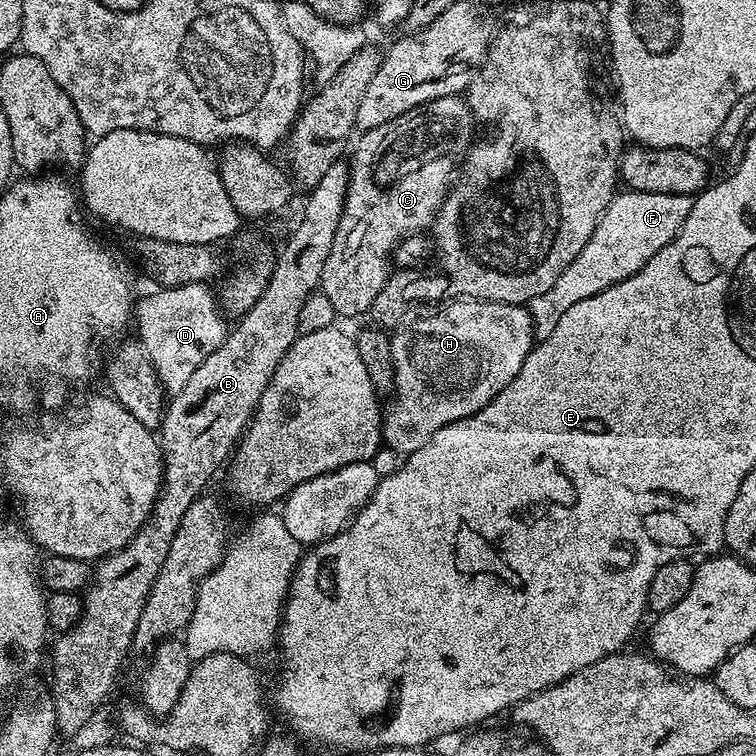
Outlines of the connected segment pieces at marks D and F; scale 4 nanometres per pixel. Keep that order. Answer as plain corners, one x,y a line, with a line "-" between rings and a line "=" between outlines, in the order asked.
207,283
191,284
190,286
178,286
177,288
160,288
152,292
149,296
139,297
138,303
134,308
134,328
138,333
138,339
143,344
150,362
160,379
160,385
163,386
165,393
175,394
190,382
190,374
222,346
222,342
228,337
230,331
229,321
222,311
222,305
215,291
211,292
=
617,191
616,197
606,206
594,234
590,234
590,242
582,246
582,254
562,270
558,282
546,290
546,294
538,294
538,298
529,300
526,307
532,316
532,331
537,341
542,341
558,326
558,318
574,306
574,302
582,302
582,298
594,298
594,294
602,294
610,286
630,278
638,270
662,250
676,237
682,222
692,209
693,197
682,194
654,194
653,192

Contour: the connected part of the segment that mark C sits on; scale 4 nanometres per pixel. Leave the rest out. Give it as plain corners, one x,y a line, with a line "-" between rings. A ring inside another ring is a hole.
459,95
439,96
390,122
382,122
382,126
369,128
361,135
364,137
357,142
356,153
350,159
342,222
338,222
338,234
334,234
334,246
330,246
330,258
326,258
326,266
322,266
320,279
319,291
330,298
330,306
334,306
337,317
364,316
386,284
390,261
400,245
409,236
423,233
436,223
436,213
453,187
462,161
473,147
472,124
474,117
467,99

